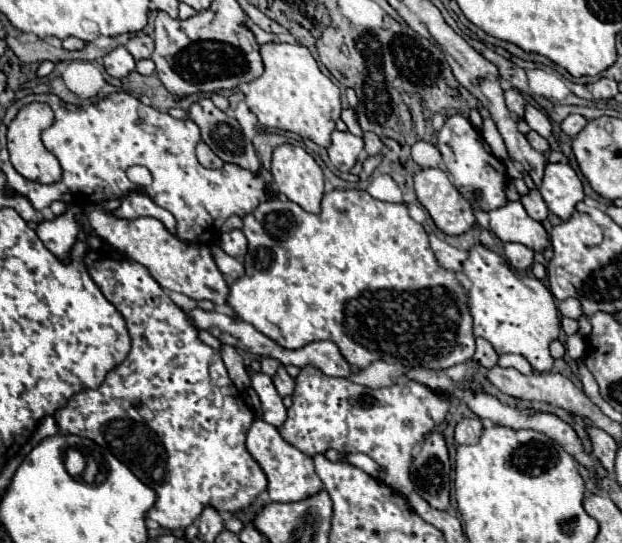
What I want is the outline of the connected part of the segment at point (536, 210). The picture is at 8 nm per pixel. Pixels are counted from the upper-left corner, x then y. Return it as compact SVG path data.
M529 189L529 193L521 197L521 203L523 203L525 211L537 221L543 221L549 213L549 209L547 209L547 205L545 205L545 201L537 189Z

